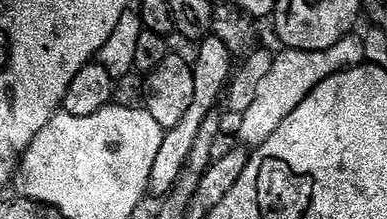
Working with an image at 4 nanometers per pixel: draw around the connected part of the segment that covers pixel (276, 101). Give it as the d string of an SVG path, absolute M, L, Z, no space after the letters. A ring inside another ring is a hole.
M353 38L340 39L335 45L322 51L282 50L282 55L274 58L273 74L266 77L263 85L259 85L257 106L248 107L243 112L240 142L249 149L260 148L261 144L267 141L267 137L271 137L271 133L275 133L275 129L279 129L279 125L283 125L283 121L287 121L287 117L295 113L298 102L308 97L324 76L362 66L366 62L365 44L360 38Z

